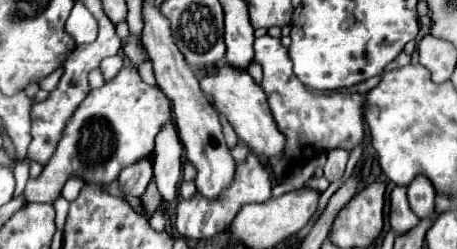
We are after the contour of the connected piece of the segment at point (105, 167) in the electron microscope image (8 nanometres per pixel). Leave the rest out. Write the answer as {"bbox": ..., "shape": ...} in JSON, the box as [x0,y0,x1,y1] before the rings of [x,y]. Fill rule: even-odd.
{"bbox":[24,68,170,204],"shape":[[[122,68],[118,76],[108,80],[102,88],[90,90],[86,100],[72,114],[54,156],[38,178],[28,180],[24,190],[26,200],[52,204],[60,196],[60,190],[68,178],[68,164],[70,172],[82,176],[84,182],[110,184],[118,180],[122,168],[152,156],[154,138],[160,128],[170,122],[170,118],[170,100],[164,96],[164,92],[158,86],[142,82],[136,68]]]}

